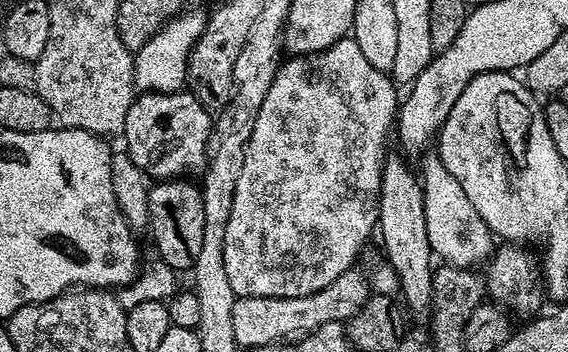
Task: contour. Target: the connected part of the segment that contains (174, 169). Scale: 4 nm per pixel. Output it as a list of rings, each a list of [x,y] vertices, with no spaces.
[[[187,90],[145,92],[133,99],[122,133],[123,147],[148,178],[159,182],[199,173],[210,156],[214,116]]]

